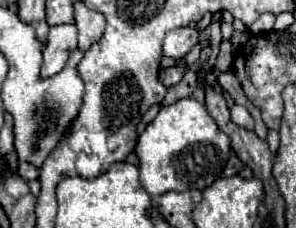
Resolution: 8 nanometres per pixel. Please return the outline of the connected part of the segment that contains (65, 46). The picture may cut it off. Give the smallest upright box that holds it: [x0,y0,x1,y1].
[42,25,78,77]

